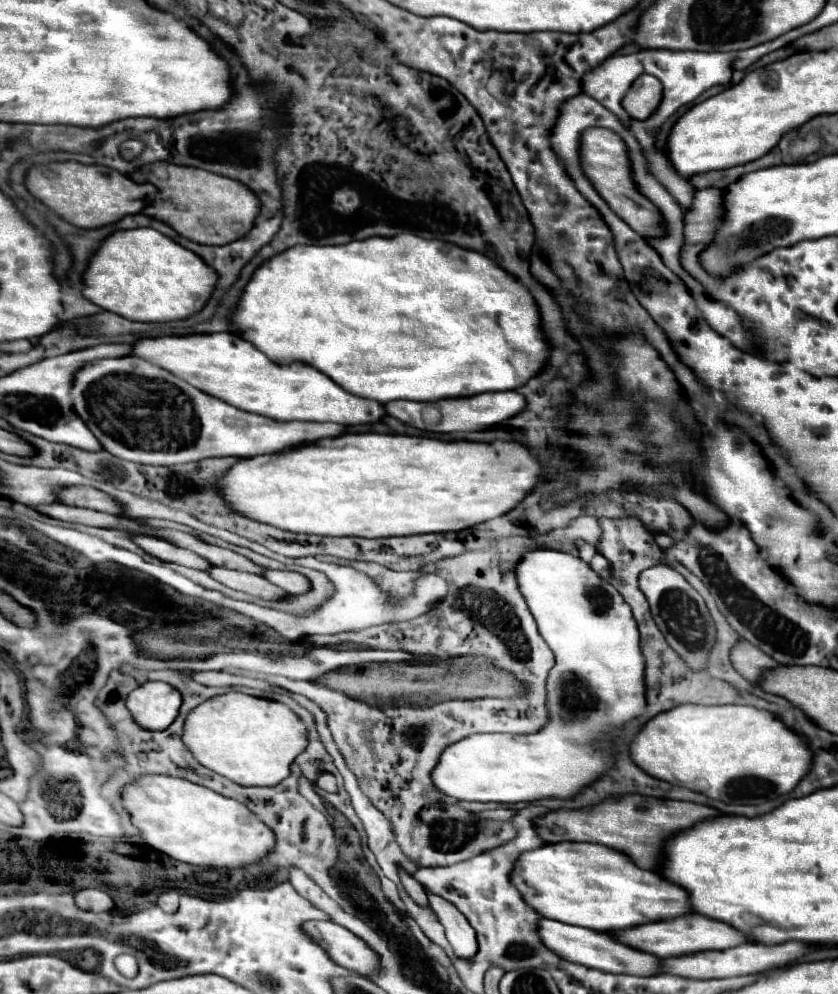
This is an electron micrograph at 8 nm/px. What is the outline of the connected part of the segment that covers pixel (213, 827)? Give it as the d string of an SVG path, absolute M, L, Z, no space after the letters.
M144 774L124 786L122 806L128 810L132 824L140 830L140 838L146 846L150 846L152 850L162 852L174 860L186 862L186 864L242 868L242 866L248 866L248 864L264 858L274 846L274 834L270 832L270 828L266 828L258 820L258 816L252 816L252 812L248 808L244 808L236 800L218 796L216 792L210 792L208 788L202 788L202 786L182 780L182 778Z

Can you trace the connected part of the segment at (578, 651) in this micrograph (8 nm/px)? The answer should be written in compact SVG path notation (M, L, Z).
M538 548L538 550L524 552L520 562L514 566L514 576L516 576L516 582L518 582L518 590L524 596L526 606L528 606L530 614L534 616L534 620L538 624L538 632L542 634L542 638L546 640L546 644L550 646L550 650L556 656L556 666L550 670L548 686L546 686L548 688L550 722L540 732L526 734L526 736L514 736L514 734L472 734L468 738L462 738L458 742L452 742L450 746L446 746L444 752L440 754L440 760L438 760L436 768L432 770L432 784L444 796L450 796L450 798L462 800L462 802L500 802L500 804L510 804L510 802L532 802L532 800L540 800L540 798L554 798L554 796L556 798L572 798L586 784L594 782L610 764L608 752L594 750L590 746L590 742L592 740L600 740L606 730L624 724L628 718L636 716L644 708L644 660L642 660L642 654L640 654L640 648L638 648L638 628L636 628L636 620L632 618L630 606L624 602L624 598L618 594L618 590L612 584L608 584L598 572L594 572L582 558L566 554L566 552L560 552L560 550L550 550L550 548Z

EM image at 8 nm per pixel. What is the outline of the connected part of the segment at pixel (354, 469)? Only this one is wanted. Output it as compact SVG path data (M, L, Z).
M368 432L342 434L274 454L240 458L228 472L218 476L216 490L232 512L286 532L316 536L364 536L356 532L368 532L368 538L384 538L470 528L512 510L540 482L544 478L536 458L516 442L442 442L422 436Z

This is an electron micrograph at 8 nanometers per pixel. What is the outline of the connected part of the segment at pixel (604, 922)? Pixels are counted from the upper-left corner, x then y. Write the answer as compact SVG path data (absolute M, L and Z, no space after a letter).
M558 842L522 852L512 868L510 882L542 918L596 932L622 930L690 912L688 894L680 886L656 872L636 868L630 858L600 844Z

